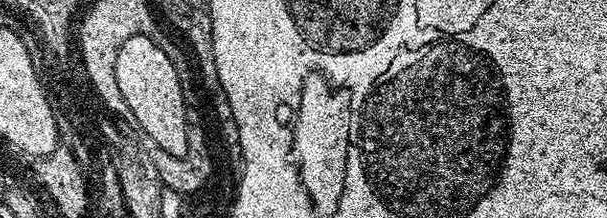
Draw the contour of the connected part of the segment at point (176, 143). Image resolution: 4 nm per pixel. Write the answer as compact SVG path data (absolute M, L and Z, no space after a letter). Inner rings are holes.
M132 35L132 39L128 39L124 47L120 47L120 55L116 55L116 83L120 83L120 95L128 107L133 124L142 128L148 139L152 139L169 156L182 159L189 151L190 127L185 118L188 100L182 90L182 77L178 73L179 66L174 65L156 43L144 35Z

